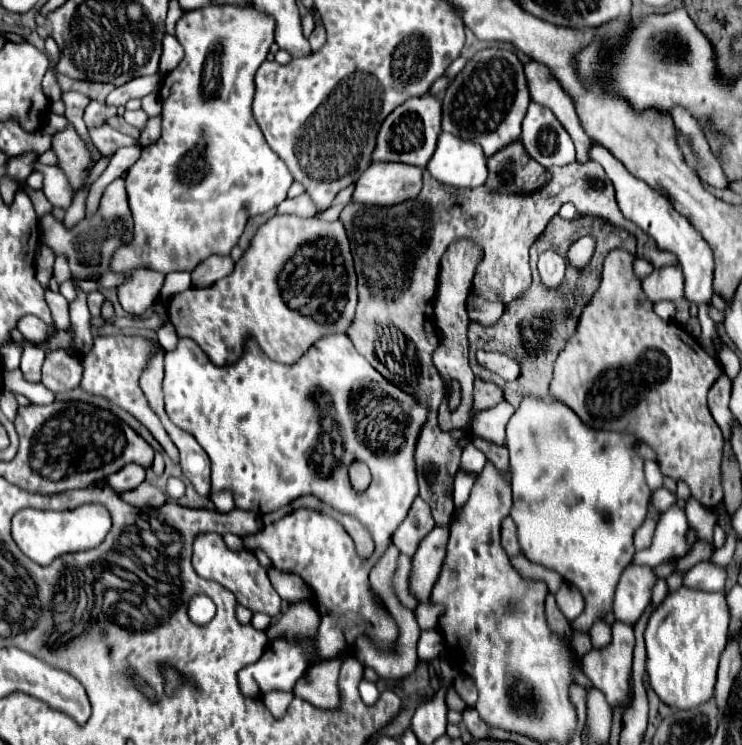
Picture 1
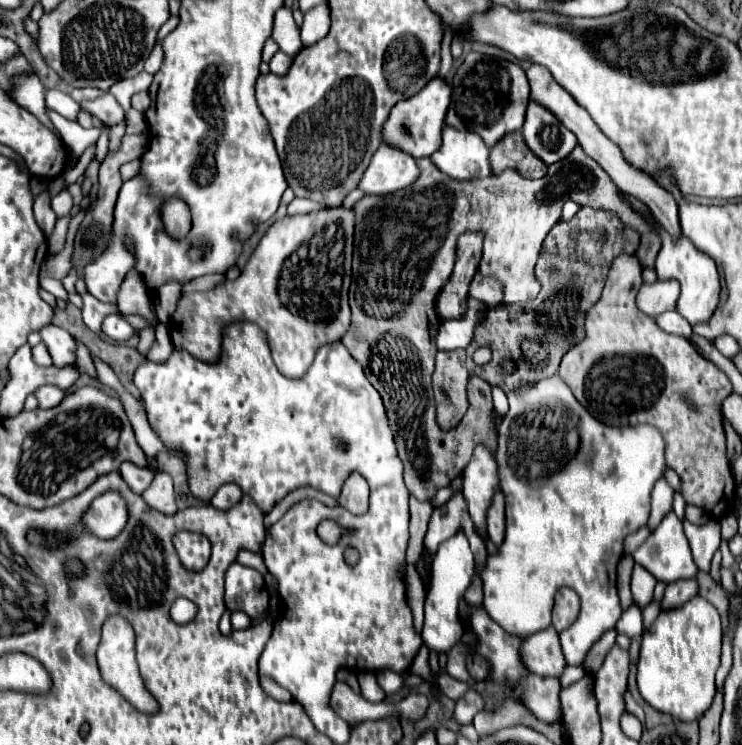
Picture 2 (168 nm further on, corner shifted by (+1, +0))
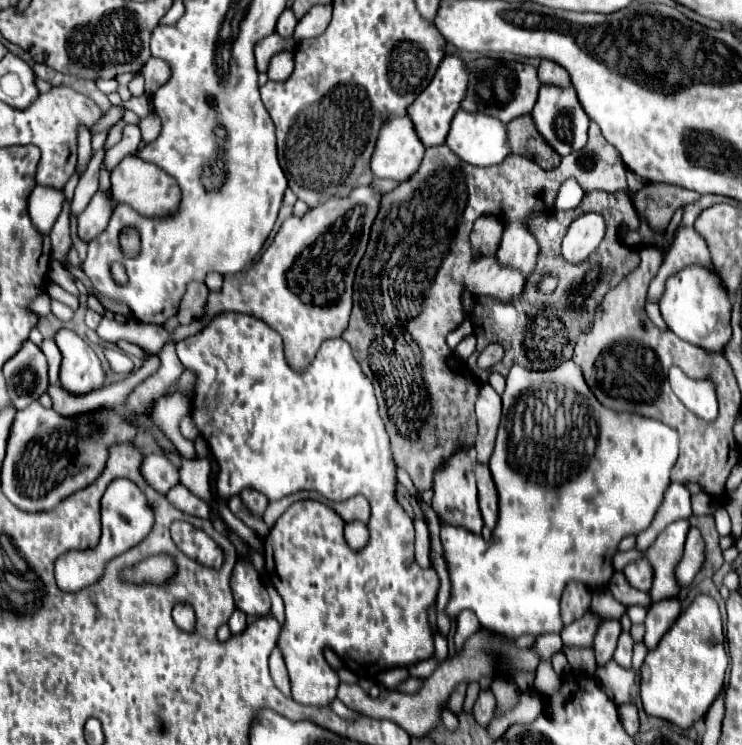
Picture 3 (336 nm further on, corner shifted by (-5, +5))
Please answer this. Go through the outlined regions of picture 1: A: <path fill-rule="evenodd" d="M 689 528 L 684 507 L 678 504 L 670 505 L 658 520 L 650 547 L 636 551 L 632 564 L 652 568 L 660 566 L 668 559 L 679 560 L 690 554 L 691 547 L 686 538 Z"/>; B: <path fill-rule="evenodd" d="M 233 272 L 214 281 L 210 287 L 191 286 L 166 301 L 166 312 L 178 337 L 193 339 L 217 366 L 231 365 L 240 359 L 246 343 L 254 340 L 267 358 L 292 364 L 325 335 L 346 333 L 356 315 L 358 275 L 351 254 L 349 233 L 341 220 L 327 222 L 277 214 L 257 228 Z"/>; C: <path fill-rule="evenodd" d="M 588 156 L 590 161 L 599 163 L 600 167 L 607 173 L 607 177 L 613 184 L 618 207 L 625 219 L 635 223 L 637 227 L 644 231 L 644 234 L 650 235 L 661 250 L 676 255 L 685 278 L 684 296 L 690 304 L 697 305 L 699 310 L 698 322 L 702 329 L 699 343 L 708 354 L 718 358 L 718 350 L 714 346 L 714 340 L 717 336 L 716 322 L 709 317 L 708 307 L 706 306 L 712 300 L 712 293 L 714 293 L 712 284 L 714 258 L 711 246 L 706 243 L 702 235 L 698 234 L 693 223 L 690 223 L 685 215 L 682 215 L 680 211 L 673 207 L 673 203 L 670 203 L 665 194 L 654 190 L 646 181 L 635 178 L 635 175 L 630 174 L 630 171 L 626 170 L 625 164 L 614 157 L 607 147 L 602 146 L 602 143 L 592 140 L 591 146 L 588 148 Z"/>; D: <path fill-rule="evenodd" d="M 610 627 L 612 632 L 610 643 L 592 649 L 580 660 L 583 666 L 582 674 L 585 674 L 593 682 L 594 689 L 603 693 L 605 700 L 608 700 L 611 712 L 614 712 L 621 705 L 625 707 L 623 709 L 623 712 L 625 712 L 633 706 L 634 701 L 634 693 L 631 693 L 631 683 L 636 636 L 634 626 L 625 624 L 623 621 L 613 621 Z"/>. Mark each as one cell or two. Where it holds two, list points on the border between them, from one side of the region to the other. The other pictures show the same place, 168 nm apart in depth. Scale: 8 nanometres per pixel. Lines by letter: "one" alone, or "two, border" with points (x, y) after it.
A: one
B: one
C: one
D: one

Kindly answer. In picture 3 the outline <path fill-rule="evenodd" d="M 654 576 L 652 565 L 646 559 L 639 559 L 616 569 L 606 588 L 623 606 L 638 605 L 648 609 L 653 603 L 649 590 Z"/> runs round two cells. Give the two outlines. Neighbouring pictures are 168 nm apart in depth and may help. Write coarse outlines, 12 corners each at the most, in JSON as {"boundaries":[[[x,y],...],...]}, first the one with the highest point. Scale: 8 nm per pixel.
{"boundaries":[[[646,559],[621,568],[627,582],[649,591],[654,582],[652,565]],[[616,569],[606,588],[626,607],[648,609],[650,592],[634,588],[621,569]]]}

